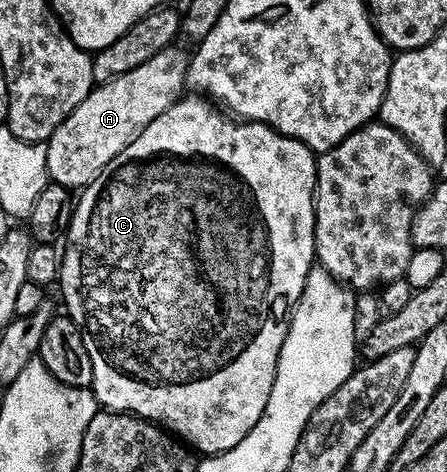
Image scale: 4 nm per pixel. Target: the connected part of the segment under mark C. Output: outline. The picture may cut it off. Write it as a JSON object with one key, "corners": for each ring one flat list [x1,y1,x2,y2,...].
{"corners":[[180,97,178,102,172,104,165,112,161,112,161,116,157,116,157,120,153,120,147,125,124,150,117,152,117,156,113,156,113,160,109,160,109,164,105,164,105,168,101,172,101,176,97,176,97,180,93,180,89,185,82,187,80,194,83,195,80,198,78,195,77,201,75,202,75,211,71,213,71,223,65,235,67,247,64,245,61,250,63,263,59,269,57,290,63,293,63,302,67,305,66,313,69,317,86,331,88,335,99,334,100,350,97,350,98,357,93,361,93,393,96,403,107,412,126,412,135,415,137,418,148,419,160,427,166,428,172,435,178,436,188,447,194,448,200,455,208,456,223,454,225,451,233,449,259,423,259,418,267,407,267,401,273,388,281,344,287,335,289,315,295,309,296,302,298,302,303,294,303,289,307,283,307,274,312,270,313,263,316,261,315,184,319,180,319,168,317,165,316,151,309,149,301,140,285,136,281,132,274,130,271,126,266,126,260,122,236,120,230,113,224,112,214,101,208,100,206,97,187,97]]}

